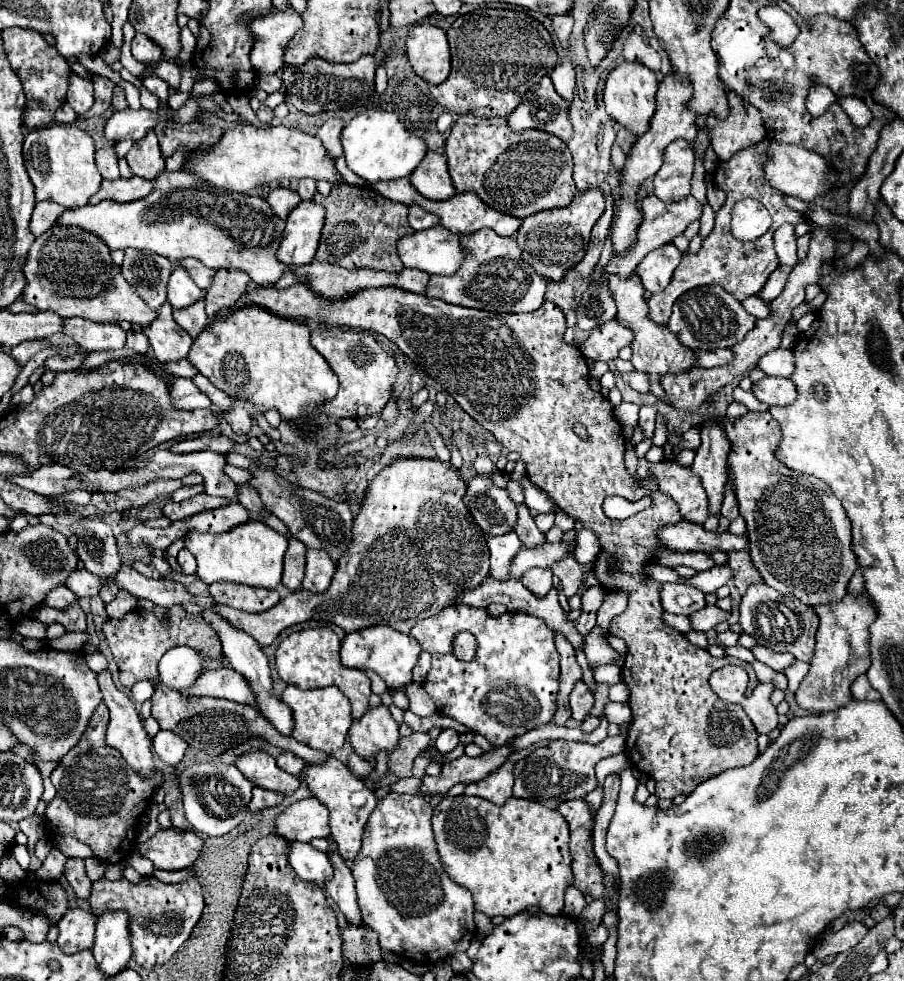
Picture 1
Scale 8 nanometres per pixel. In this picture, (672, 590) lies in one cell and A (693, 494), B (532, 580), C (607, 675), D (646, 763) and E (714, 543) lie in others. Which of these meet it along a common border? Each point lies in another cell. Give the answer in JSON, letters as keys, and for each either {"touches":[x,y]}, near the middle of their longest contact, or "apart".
{"A":"apart","B":"apart","C":"apart","D":{"touches":[659,598]},"E":"apart"}

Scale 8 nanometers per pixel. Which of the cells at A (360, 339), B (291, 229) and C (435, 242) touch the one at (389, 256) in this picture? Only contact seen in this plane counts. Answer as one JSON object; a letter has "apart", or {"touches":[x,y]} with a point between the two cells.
{"A":"apart","B":{"touches":[323,224]},"C":{"touches":[397,248]}}

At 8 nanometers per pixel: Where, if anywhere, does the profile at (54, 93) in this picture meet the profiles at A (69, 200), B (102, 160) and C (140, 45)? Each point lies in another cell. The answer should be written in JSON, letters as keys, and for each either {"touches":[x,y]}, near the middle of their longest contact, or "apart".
{"A":{"touches":[42,127]},"B":"apart","C":"apart"}

